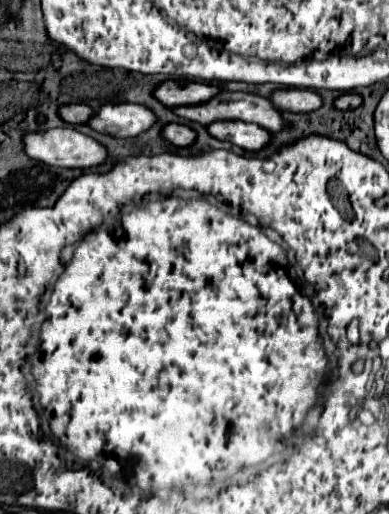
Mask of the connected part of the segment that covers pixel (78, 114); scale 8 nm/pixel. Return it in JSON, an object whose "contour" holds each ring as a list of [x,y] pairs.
{"contour":[[[62,105],[58,107],[58,115],[66,123],[76,125],[76,123],[86,123],[88,117],[92,115],[92,109],[88,105]]]}

